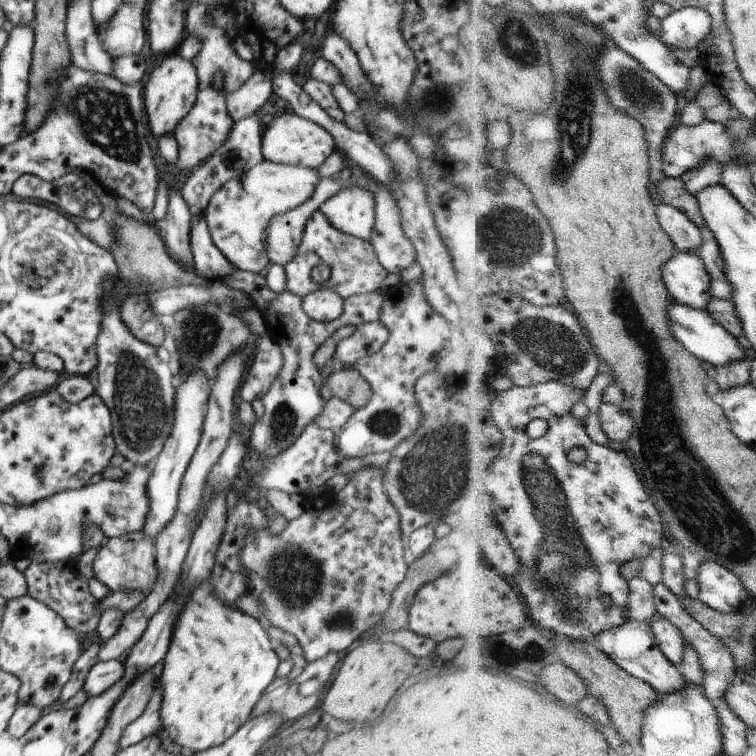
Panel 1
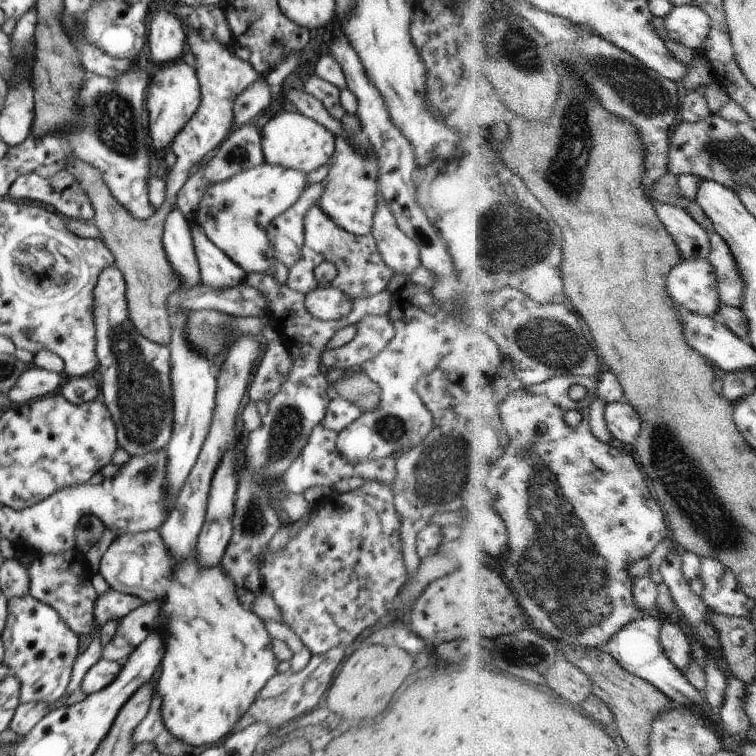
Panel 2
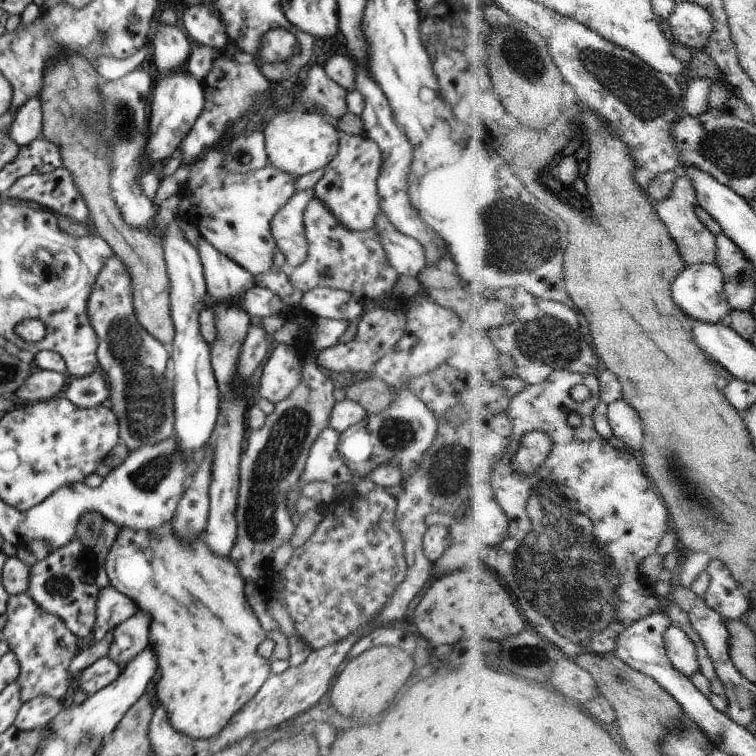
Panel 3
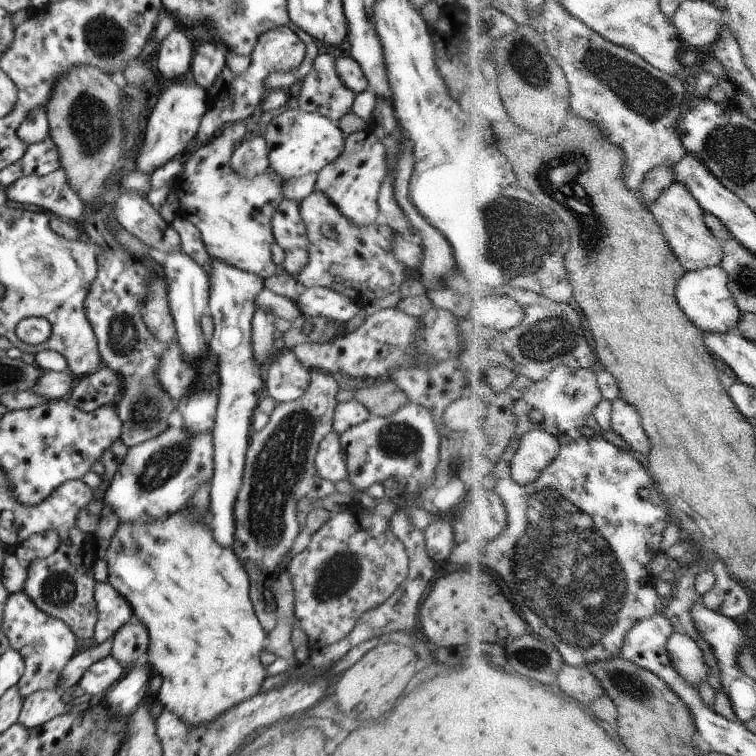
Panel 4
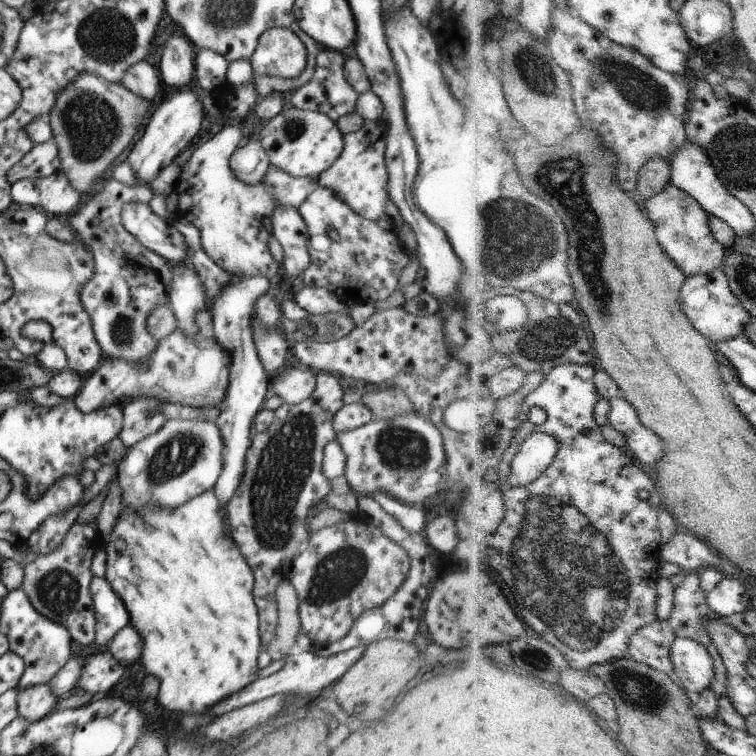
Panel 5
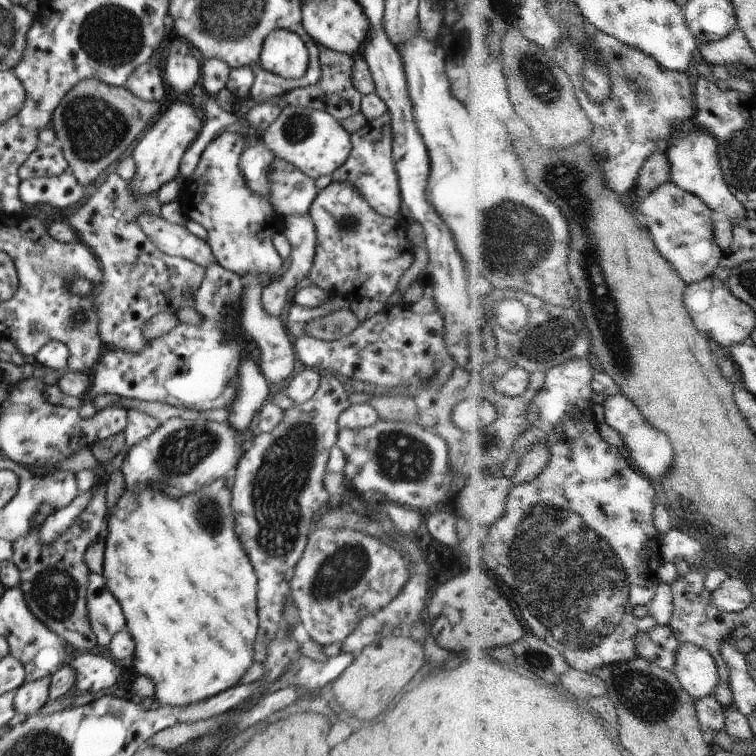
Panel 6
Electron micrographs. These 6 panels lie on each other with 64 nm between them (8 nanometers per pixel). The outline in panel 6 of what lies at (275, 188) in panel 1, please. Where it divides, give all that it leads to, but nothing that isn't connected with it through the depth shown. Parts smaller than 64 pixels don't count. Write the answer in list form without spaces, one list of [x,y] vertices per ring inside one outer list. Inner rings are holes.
[[[222,131],[203,150],[198,165],[191,176],[190,182],[182,188],[181,204],[179,211],[184,215],[196,220],[197,224],[207,233],[205,242],[209,243],[215,262],[225,270],[235,273],[242,278],[245,275],[259,275],[264,278],[278,278],[286,273],[286,261],[277,254],[273,246],[273,237],[277,234],[275,230],[269,229],[269,224],[274,216],[274,208],[268,199],[254,193],[245,182],[238,169],[239,156],[246,148],[247,136],[242,138],[234,132]]]

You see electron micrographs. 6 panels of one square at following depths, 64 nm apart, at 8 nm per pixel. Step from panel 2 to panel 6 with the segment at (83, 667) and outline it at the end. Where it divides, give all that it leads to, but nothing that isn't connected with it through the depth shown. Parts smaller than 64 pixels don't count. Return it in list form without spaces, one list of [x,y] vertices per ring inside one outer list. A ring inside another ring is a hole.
[[[92,573],[88,578],[87,608],[91,628],[97,642],[108,646],[111,639],[124,628],[127,621],[118,600],[109,592],[102,575]]]

